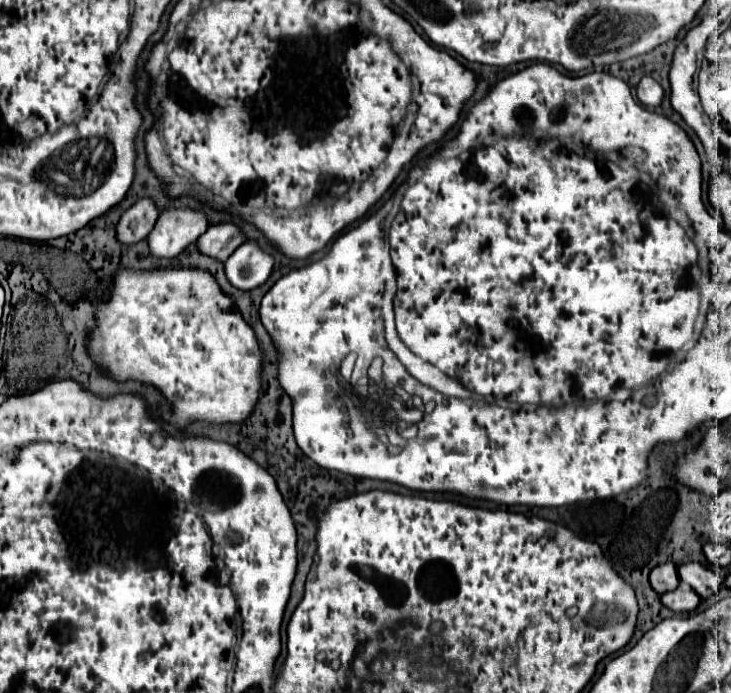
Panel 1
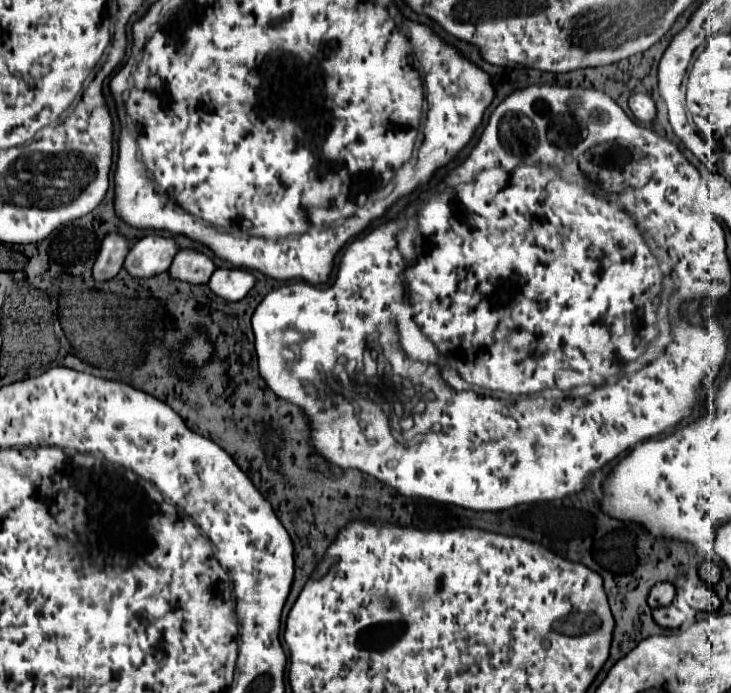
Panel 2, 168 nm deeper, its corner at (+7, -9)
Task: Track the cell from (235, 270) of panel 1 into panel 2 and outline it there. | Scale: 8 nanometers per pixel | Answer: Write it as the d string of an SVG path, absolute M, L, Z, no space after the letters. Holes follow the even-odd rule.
M218 268L208 282L216 296L230 302L242 300L254 288L254 284L256 278L244 268Z

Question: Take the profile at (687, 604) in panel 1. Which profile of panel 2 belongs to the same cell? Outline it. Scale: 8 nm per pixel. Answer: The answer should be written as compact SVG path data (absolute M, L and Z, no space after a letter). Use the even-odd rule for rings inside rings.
M672 604L656 608L652 614L654 614L654 620L664 628L678 628L684 622L684 614Z

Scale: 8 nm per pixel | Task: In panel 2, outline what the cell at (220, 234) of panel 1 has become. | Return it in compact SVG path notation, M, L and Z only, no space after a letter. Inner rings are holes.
M184 248L176 254L170 266L170 276L192 284L206 284L214 270L216 266L212 258L208 258L204 252L196 248Z

